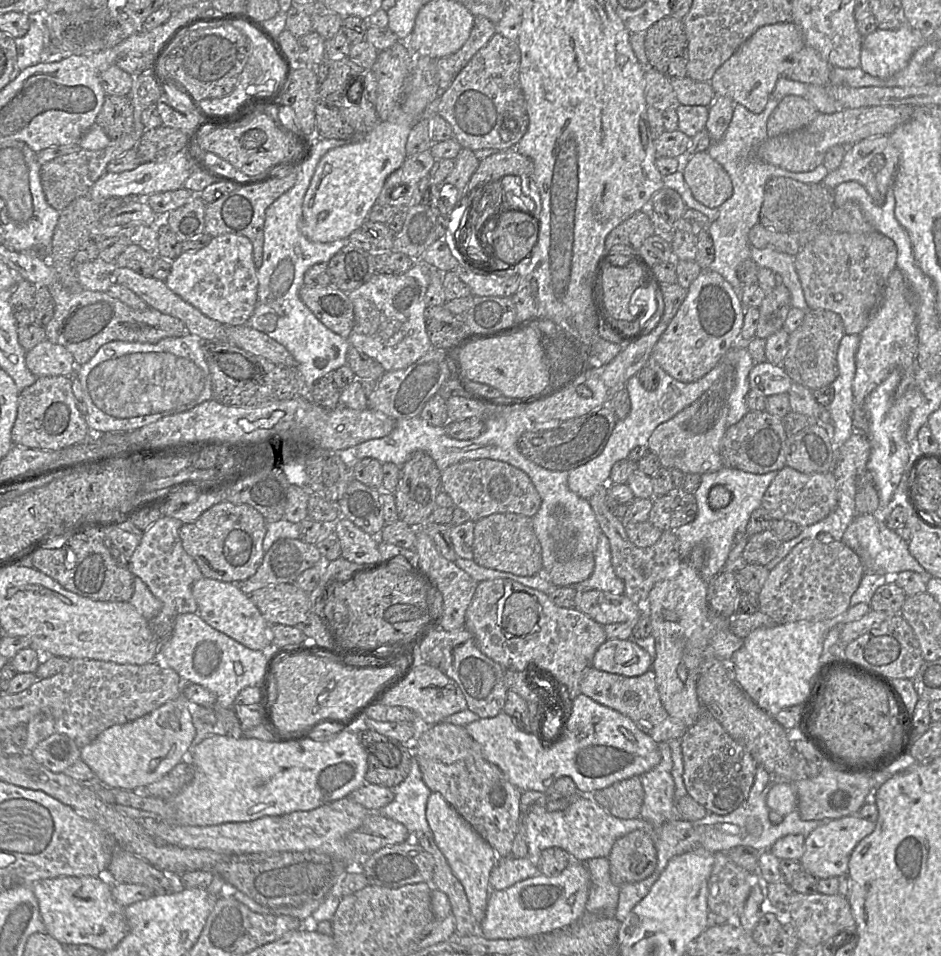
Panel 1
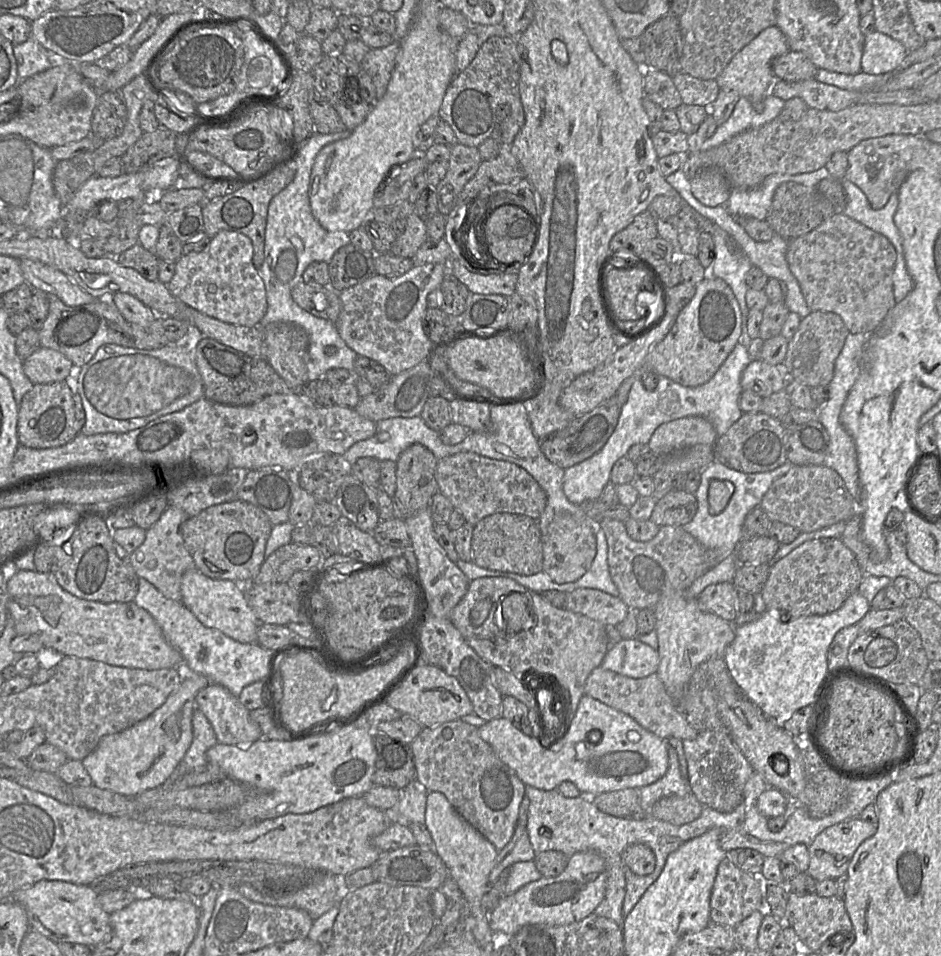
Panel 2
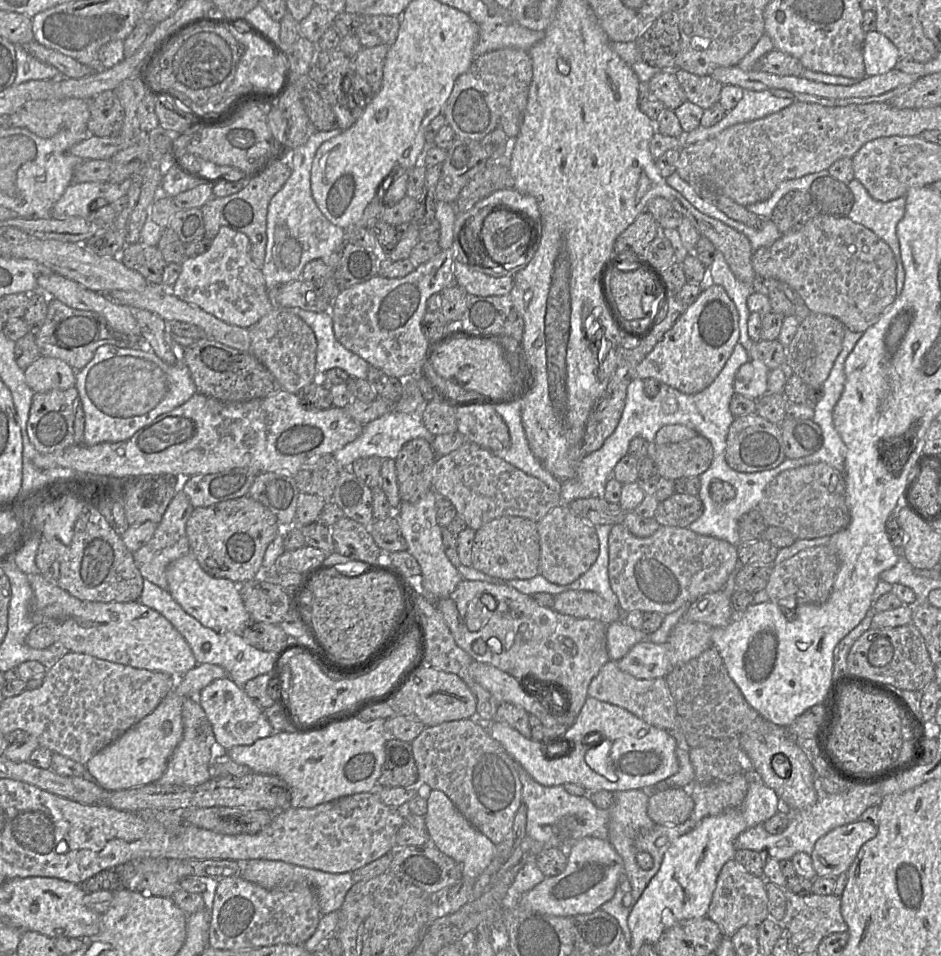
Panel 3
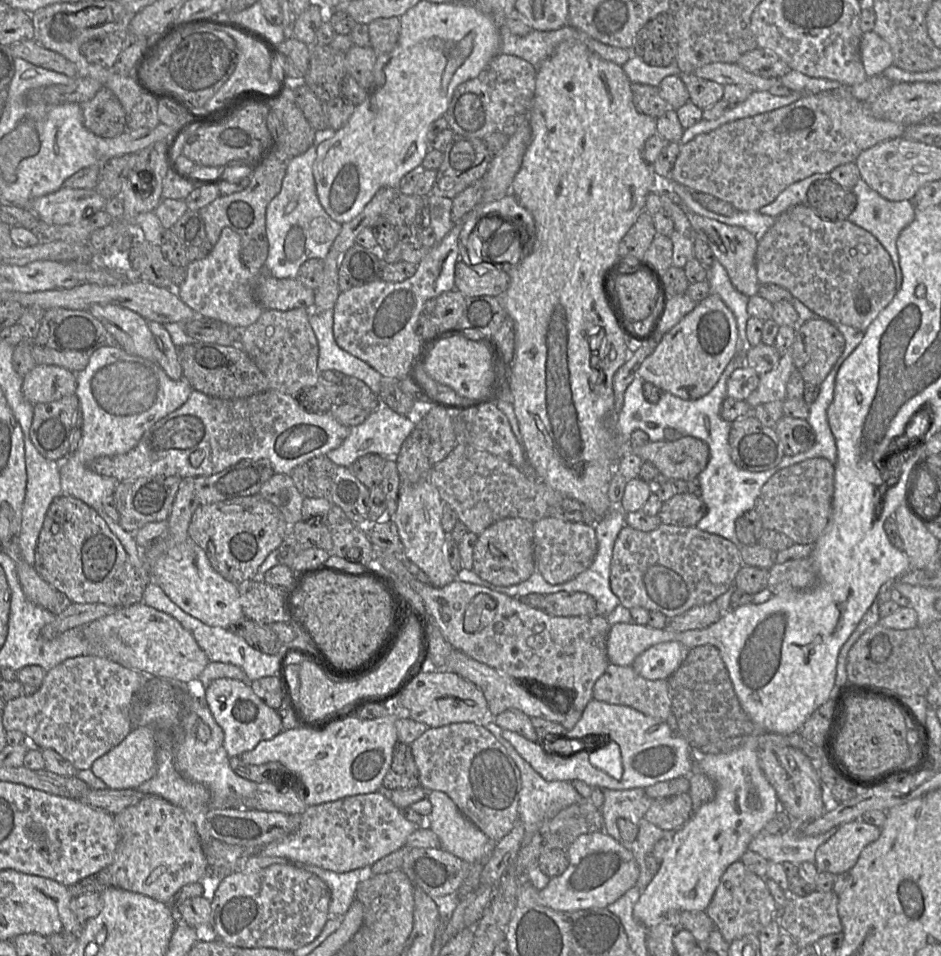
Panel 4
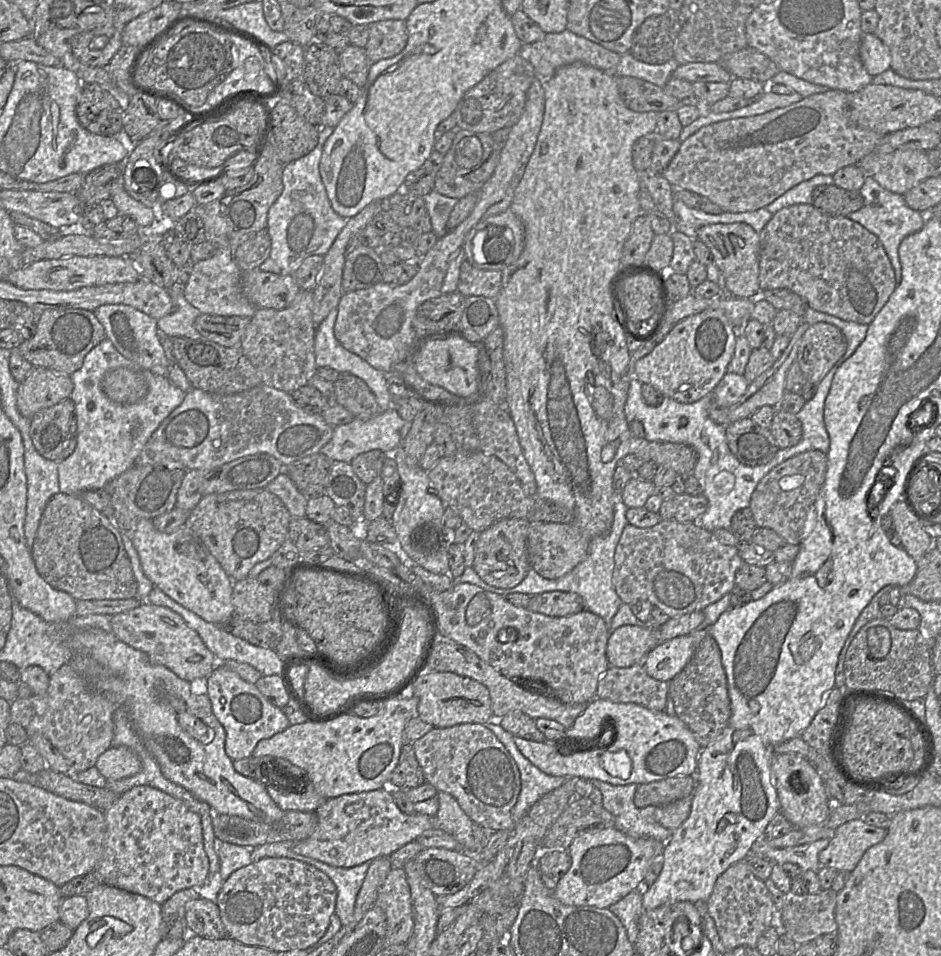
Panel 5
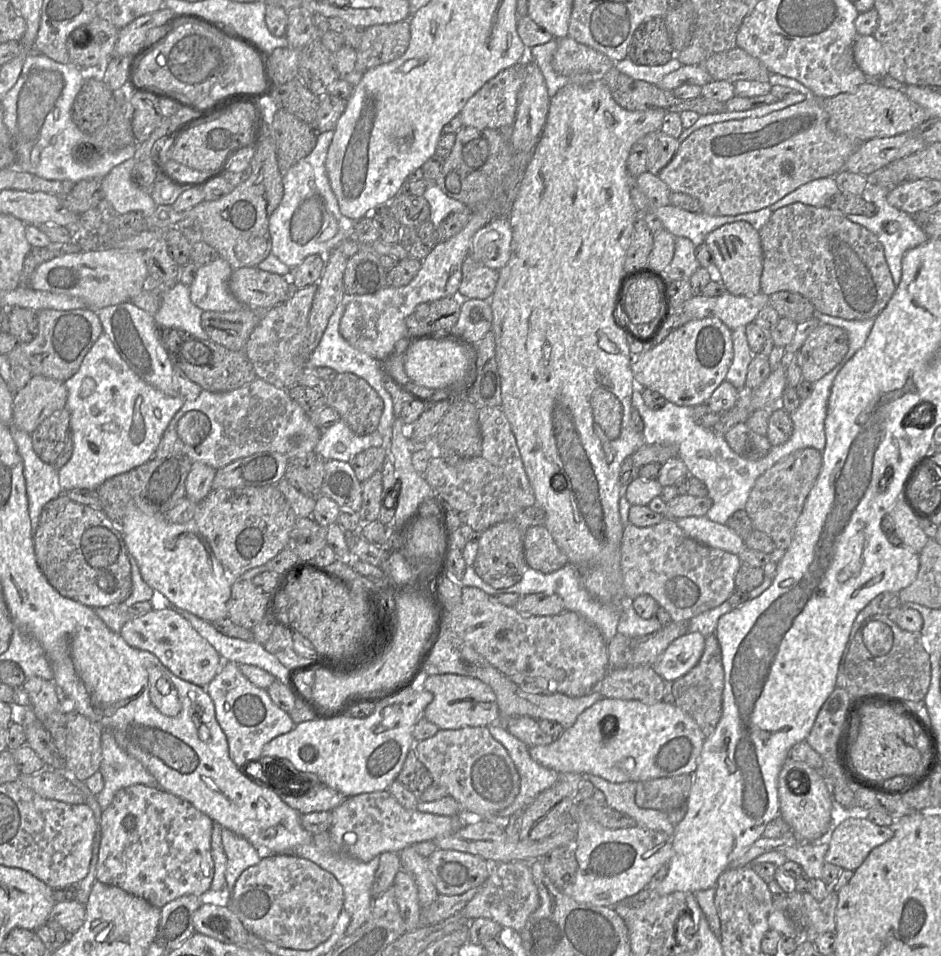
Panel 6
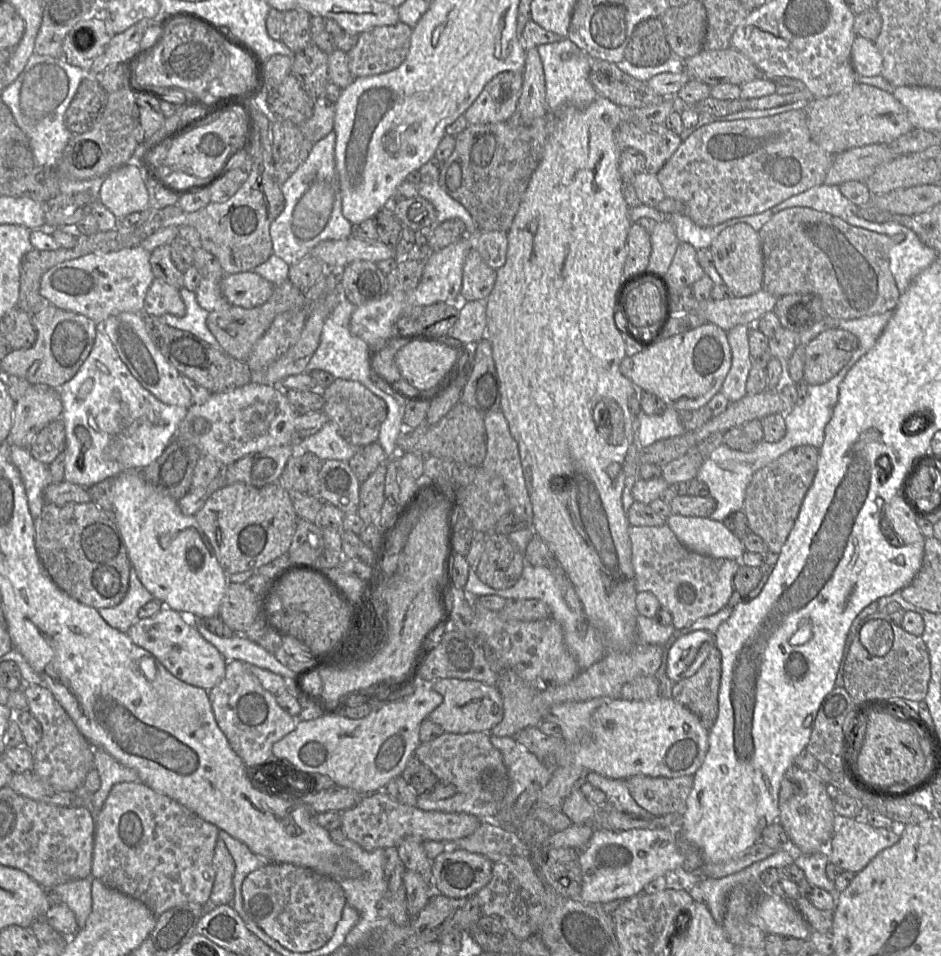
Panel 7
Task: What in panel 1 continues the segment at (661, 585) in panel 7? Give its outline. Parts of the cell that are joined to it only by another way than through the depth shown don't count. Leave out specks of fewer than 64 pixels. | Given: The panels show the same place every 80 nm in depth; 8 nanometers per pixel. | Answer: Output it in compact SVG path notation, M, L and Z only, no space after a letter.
M608 484L600 485L588 500L602 533L610 542L611 563L615 574L624 582L624 594L638 606L644 606L648 594L657 581L674 577L680 569L679 543L673 531L663 531L659 540L650 547L639 548L628 538L623 521L615 517L606 504Z

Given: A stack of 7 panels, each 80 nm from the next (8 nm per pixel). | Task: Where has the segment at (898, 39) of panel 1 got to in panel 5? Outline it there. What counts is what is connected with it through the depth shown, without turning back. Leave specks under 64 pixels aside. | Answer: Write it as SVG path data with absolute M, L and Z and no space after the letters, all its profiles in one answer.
M863 33L859 54L865 69L872 77L890 68L890 50L874 33Z

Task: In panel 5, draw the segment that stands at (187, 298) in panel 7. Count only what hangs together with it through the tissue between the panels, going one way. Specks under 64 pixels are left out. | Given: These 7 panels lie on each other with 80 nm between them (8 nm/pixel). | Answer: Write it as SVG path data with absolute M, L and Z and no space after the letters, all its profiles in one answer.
M176 282L168 289L175 310L157 321L159 331L162 336L171 338L203 338L194 327L195 320L200 316L201 312L186 300L184 296L184 286L185 285Z

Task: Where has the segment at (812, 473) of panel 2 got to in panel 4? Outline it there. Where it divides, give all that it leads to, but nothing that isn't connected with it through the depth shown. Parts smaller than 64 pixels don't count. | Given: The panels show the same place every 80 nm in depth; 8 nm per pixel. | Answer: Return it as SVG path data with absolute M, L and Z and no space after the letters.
M811 458L776 472L761 488L754 509L764 529L778 531L795 544L814 544L825 530L834 495L834 465L825 458Z

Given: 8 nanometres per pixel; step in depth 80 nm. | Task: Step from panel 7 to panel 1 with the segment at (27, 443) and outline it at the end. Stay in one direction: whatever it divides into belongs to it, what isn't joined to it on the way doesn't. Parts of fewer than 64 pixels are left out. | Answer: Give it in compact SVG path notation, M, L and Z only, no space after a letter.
M48 339L26 352L27 368L36 377L74 375L75 360L64 347L50 342Z

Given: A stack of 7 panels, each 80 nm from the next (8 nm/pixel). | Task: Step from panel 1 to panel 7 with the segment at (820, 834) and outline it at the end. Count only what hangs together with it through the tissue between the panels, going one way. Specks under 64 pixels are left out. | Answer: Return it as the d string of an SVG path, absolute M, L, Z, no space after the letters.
M835 814L834 835L828 846L828 863L831 862L843 870L858 873L882 850L894 845L900 836L883 827L873 827L867 822L846 818Z

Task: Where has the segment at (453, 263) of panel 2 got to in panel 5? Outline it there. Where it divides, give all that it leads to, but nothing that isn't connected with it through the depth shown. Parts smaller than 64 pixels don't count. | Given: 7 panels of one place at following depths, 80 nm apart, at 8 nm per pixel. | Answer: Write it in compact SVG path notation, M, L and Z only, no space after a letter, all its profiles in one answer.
M464 260L460 266L457 291L464 297L484 296L495 299L502 288L502 271L481 270Z

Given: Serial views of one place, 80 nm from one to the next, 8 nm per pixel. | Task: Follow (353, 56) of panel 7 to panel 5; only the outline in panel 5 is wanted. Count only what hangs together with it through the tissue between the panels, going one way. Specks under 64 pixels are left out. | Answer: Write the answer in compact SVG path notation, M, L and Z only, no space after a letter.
M383 20L369 25L369 40L364 47L371 63L392 58L407 45L406 20Z

